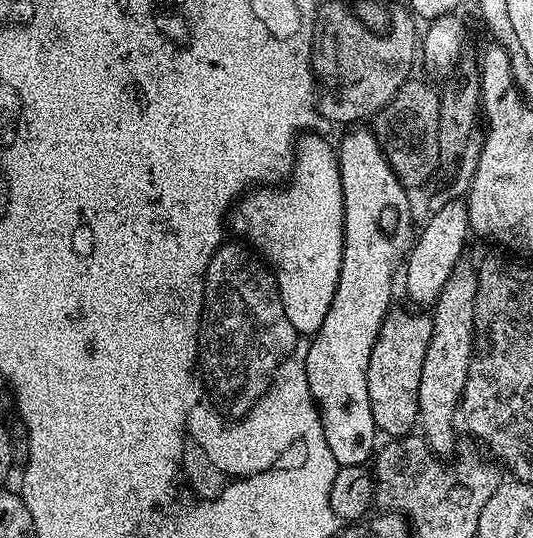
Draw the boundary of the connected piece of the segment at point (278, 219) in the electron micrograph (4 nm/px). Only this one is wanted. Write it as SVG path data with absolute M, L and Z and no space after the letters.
M304 134L297 139L292 175L287 186L257 187L241 196L230 213L231 231L233 228L238 235L245 236L240 238L247 241L270 265L280 291L282 306L286 310L286 318L290 318L290 326L294 326L297 334L305 338L320 329L322 318L326 318L326 310L330 310L330 302L334 302L344 249L344 199L338 152L322 137L312 135L316 134Z

